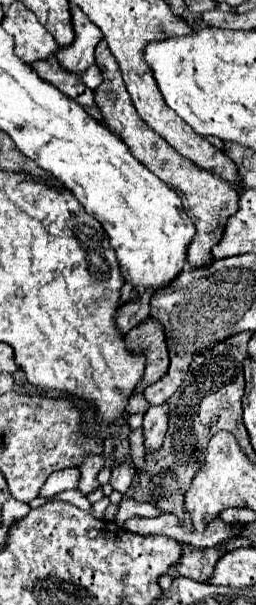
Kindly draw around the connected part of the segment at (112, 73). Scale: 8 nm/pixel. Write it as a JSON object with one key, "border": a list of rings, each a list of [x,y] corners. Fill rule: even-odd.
{"border":[[[105,40],[99,42],[99,46],[95,50],[95,58],[97,58],[97,66],[101,66],[101,70],[103,70],[103,82],[95,90],[95,102],[97,102],[97,106],[99,106],[99,110],[101,110],[103,118],[105,118],[105,124],[111,130],[115,130],[115,134],[127,144],[131,154],[145,168],[149,168],[157,178],[161,178],[161,182],[165,182],[169,188],[173,188],[179,194],[187,216],[197,226],[197,234],[195,234],[193,242],[189,244],[187,262],[189,262],[191,268],[209,266],[209,262],[215,260],[211,256],[211,248],[223,238],[225,222],[239,210],[239,194],[235,190],[231,190],[231,186],[225,180],[221,180],[219,176],[213,176],[211,172],[199,168],[197,164],[193,164],[191,160],[187,160],[179,152],[175,152],[167,144],[167,140],[163,140],[157,132],[153,132],[141,120],[141,116],[137,114],[137,110],[135,110],[135,106],[133,106],[131,98],[129,98],[129,92],[125,90],[117,60],[107,50],[107,42]]]}

